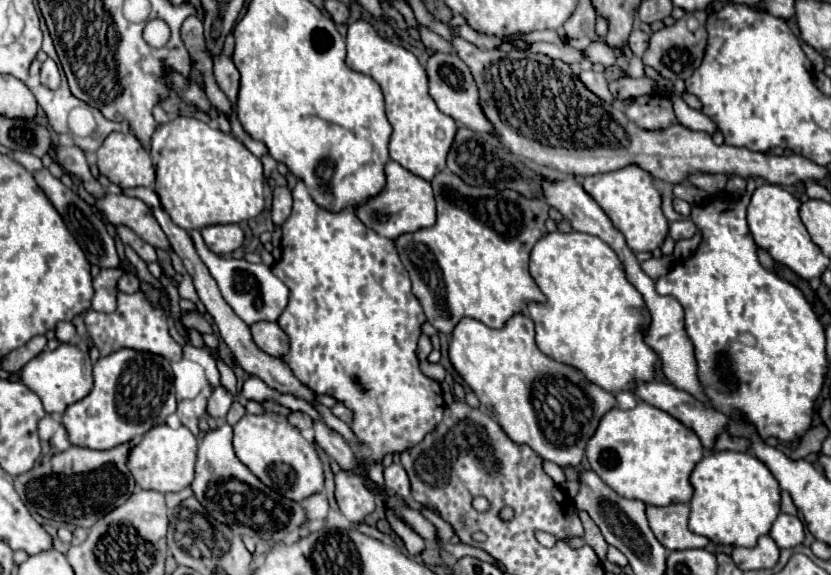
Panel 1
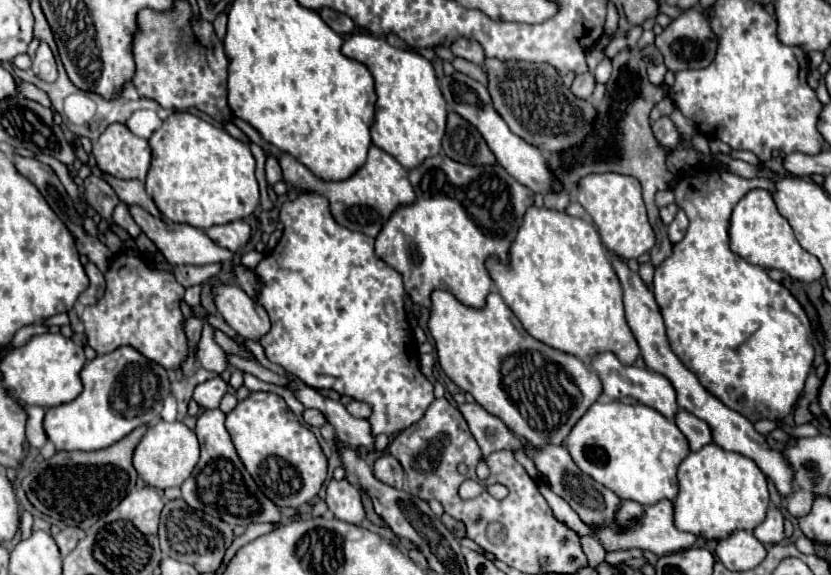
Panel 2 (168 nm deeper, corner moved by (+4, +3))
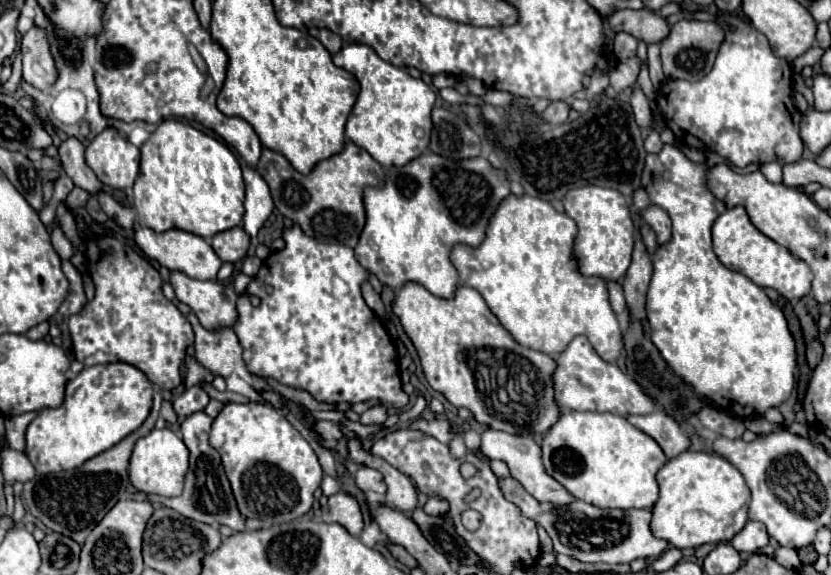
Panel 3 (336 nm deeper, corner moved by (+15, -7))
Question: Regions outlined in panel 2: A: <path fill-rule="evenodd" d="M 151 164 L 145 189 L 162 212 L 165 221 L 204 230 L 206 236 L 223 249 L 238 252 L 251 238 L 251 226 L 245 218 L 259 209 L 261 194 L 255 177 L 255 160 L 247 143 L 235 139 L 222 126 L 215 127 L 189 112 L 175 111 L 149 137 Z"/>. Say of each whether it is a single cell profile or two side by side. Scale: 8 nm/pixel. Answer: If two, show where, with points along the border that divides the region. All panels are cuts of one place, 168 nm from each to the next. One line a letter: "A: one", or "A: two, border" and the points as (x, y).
A: two, border (244, 220), (230, 220), (222, 224), (214, 224), (204, 230)

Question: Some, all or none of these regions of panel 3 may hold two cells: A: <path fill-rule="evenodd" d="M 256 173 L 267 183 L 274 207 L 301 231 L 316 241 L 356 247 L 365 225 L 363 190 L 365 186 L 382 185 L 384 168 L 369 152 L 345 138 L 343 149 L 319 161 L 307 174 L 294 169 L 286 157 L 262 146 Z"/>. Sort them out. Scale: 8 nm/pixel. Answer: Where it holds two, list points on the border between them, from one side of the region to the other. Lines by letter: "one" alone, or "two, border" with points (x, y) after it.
A: one

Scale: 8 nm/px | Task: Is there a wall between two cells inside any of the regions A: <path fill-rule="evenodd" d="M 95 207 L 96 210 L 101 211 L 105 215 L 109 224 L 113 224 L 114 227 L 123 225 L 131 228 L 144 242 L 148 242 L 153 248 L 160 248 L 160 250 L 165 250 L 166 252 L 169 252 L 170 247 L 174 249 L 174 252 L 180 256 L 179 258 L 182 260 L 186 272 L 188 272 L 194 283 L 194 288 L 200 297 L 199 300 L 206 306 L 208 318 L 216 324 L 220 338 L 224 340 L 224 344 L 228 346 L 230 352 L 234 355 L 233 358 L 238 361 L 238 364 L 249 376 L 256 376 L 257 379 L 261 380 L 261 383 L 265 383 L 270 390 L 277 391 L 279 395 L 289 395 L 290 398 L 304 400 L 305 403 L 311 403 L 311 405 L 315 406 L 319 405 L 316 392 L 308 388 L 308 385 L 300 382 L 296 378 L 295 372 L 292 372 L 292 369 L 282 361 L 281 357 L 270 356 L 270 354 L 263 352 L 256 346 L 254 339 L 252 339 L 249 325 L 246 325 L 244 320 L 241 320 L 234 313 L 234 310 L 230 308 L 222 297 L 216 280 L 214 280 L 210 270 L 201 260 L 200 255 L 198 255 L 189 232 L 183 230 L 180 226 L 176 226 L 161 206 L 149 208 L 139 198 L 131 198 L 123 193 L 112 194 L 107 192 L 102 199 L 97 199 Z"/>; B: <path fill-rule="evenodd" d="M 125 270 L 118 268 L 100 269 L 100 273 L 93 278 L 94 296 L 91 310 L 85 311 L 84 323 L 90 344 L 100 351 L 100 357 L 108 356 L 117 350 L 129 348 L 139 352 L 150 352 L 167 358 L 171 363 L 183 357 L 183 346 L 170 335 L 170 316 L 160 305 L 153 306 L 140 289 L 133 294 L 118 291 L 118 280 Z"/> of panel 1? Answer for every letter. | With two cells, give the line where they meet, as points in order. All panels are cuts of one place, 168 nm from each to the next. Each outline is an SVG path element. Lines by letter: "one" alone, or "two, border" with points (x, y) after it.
A: two, border (149, 208), (148, 210), (161, 227), (171, 246)
B: two, border (118, 291), (116, 294), (116, 305), (112, 311), (91, 310)

